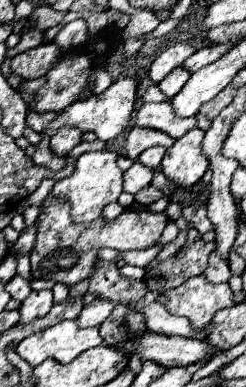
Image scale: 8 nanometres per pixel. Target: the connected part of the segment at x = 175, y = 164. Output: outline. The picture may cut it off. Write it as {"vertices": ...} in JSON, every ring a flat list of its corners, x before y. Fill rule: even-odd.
{"vertices":[[199,128,189,130,185,136,175,140,171,148,167,148,167,154,161,162,161,172,171,182,189,188,203,178,205,170,209,168,209,160,201,152,203,134,205,132]]}

